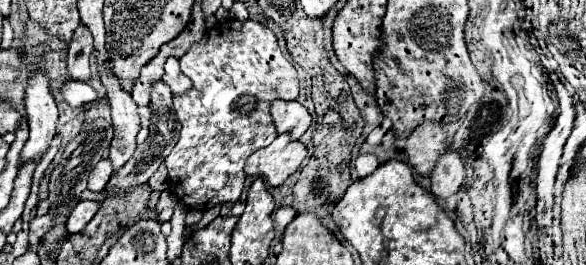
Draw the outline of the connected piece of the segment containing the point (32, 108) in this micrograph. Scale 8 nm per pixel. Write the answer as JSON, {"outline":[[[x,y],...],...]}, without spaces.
{"outline":[[[41,70],[33,74],[27,86],[25,104],[27,104],[27,120],[29,120],[29,138],[19,156],[21,166],[27,162],[39,162],[49,150],[49,144],[55,136],[55,124],[59,112],[49,90],[49,80]]]}

